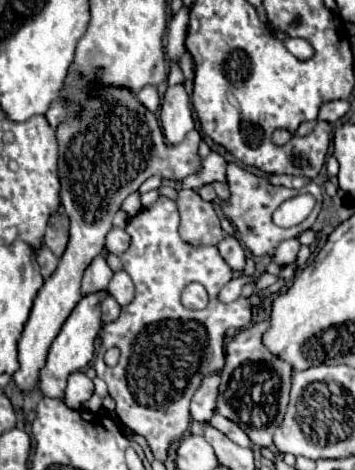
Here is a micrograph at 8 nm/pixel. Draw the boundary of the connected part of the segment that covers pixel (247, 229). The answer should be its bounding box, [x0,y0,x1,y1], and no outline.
[221,162,323,258]

